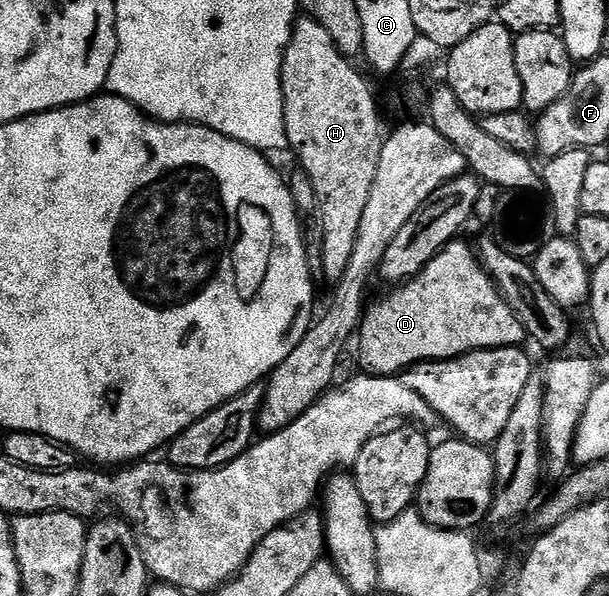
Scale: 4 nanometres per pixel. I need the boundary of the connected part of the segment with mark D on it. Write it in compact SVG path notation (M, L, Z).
M462 243L440 250L419 276L397 285L383 300L375 304L373 301L365 309L356 333L363 373L398 376L414 364L452 360L482 348L516 348L527 343L526 328L520 318L516 318L486 273L475 249Z

